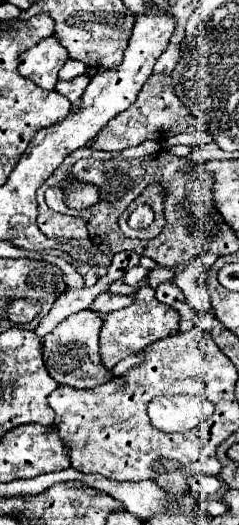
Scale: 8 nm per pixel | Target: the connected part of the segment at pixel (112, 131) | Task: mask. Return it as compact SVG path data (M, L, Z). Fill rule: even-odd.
M160 73L160 75L148 77L136 103L132 103L132 107L118 113L114 119L110 119L110 123L106 123L106 127L98 133L98 141L94 143L94 149L122 151L126 147L134 147L144 141L162 141L162 139L168 139L172 135L184 133L184 131L188 131L188 133L206 131L206 125L198 117L194 117L182 105L182 101L174 95L174 87L170 83L170 77Z

